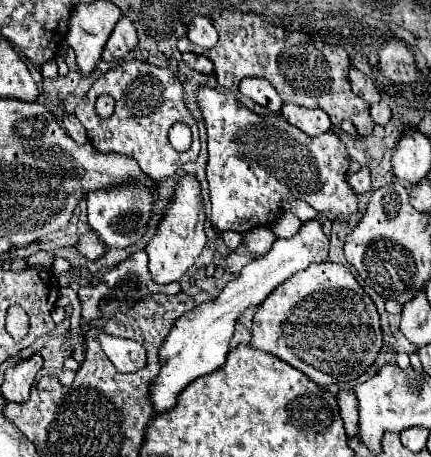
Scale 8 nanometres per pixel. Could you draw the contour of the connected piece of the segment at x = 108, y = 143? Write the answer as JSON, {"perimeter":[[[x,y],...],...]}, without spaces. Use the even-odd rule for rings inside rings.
{"perimeter":[[[126,61],[122,65],[112,67],[104,75],[100,75],[94,85],[88,89],[88,93],[82,97],[82,101],[76,107],[76,117],[88,131],[90,143],[104,153],[120,151],[132,159],[138,161],[140,169],[154,181],[162,181],[170,175],[174,175],[184,163],[194,161],[200,153],[200,139],[198,139],[198,125],[192,113],[188,111],[184,103],[184,89],[178,77],[164,67],[150,65],[146,61]],[[110,95],[116,101],[116,109],[110,115],[110,119],[102,119],[94,111],[96,97]],[[184,121],[190,125],[194,139],[192,147],[184,153],[178,153],[170,141],[168,141],[168,129]]]}

